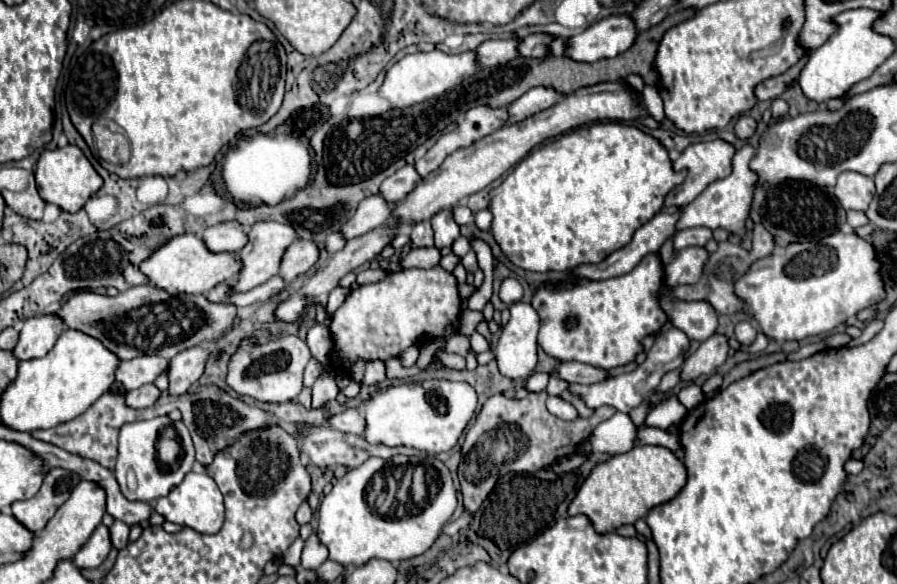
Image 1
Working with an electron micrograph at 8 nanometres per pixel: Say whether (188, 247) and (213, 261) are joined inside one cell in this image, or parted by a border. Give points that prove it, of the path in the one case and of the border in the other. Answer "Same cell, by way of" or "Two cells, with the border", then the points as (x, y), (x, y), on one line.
Same cell, by way of (200, 265)

